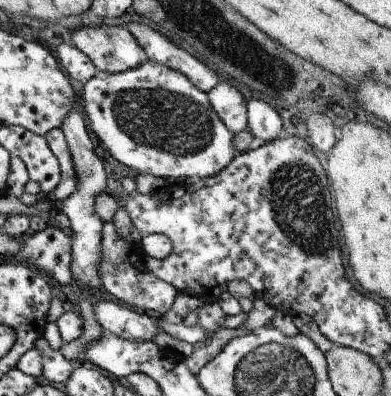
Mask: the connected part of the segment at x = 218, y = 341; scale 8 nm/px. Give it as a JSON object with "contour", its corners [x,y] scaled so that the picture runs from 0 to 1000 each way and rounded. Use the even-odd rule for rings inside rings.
{"contour":[[[614,821],[598,831],[568,828],[547,836],[527,864],[499,874],[494,886],[473,904],[465,904],[471,924],[501,949],[504,939],[527,919],[535,909],[542,909],[563,881],[578,869],[591,854],[611,851],[634,843],[642,833],[624,828]]]}

